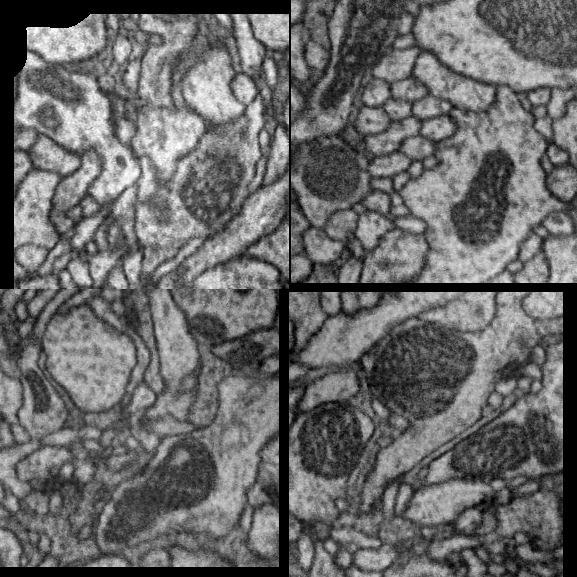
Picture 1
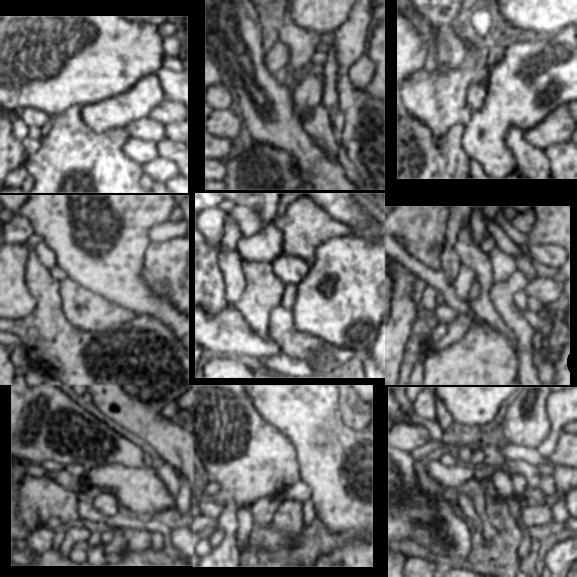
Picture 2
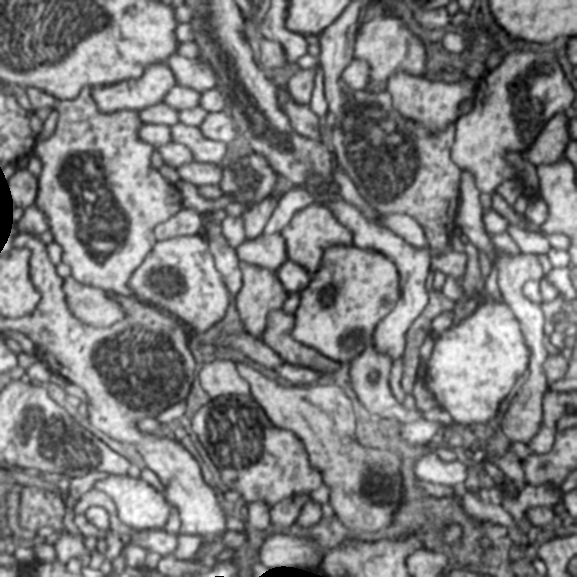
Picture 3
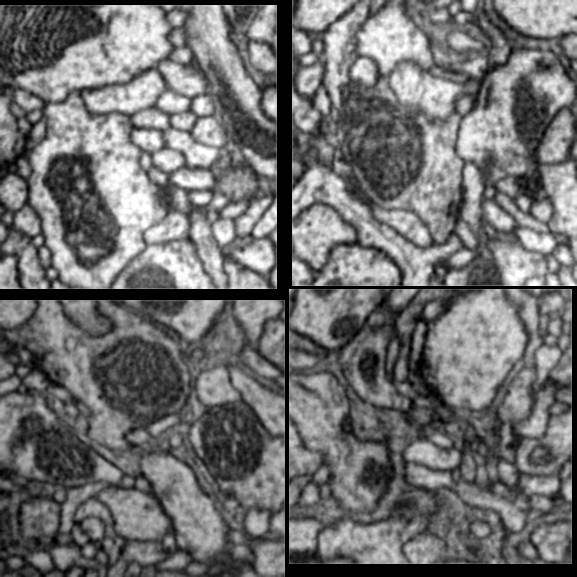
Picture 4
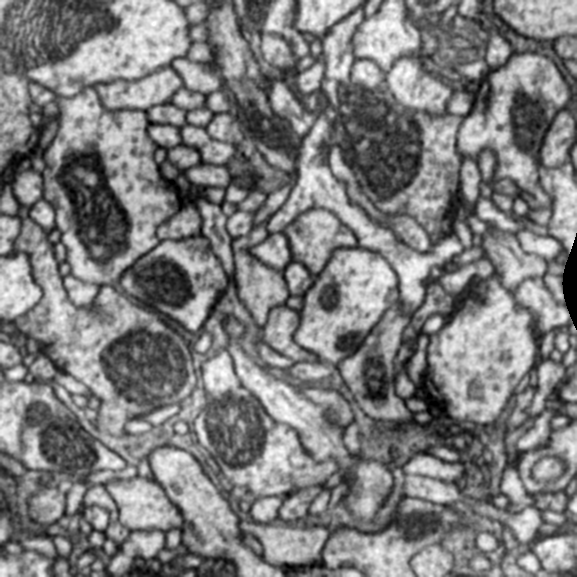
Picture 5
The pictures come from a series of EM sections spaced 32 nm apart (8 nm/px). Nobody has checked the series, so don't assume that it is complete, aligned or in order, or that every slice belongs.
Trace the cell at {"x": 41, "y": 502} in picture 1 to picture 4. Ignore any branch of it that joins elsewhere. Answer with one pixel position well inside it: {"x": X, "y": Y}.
{"x": 541, "y": 504}

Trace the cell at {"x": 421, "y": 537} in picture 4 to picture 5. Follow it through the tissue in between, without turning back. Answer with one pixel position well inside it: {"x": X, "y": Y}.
{"x": 431, "y": 566}

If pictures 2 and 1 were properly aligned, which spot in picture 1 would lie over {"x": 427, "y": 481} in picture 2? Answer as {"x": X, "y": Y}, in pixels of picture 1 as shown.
{"x": 141, "y": 469}

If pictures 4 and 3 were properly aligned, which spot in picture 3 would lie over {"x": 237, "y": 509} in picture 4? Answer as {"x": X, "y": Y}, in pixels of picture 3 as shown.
{"x": 241, "y": 498}

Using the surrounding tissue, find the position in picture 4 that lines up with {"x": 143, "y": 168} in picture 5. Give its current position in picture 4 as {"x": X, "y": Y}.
{"x": 131, "y": 172}

